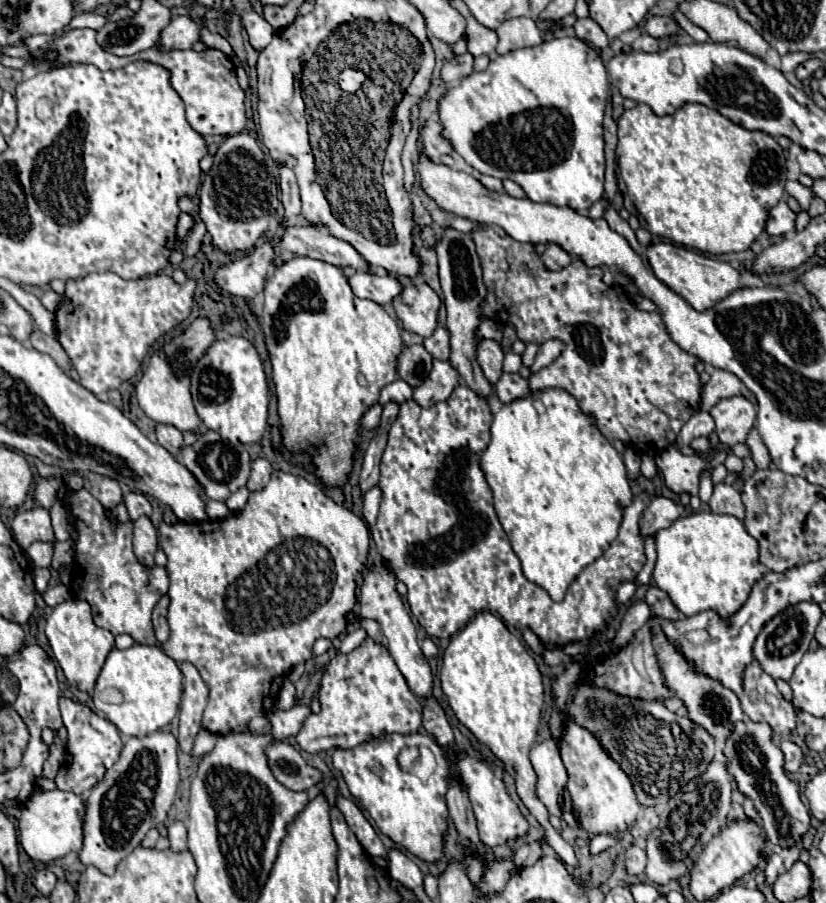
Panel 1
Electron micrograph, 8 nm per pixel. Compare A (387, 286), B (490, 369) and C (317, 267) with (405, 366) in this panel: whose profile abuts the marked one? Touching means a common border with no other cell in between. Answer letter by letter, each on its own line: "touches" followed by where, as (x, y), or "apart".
A: apart
B: apart
C: touches (397, 362)

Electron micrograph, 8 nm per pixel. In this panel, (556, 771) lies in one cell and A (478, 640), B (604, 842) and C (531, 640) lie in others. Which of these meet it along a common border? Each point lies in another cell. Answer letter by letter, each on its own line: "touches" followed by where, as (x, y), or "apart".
A: touches (536, 780)
B: apart
C: apart

